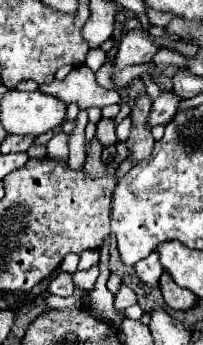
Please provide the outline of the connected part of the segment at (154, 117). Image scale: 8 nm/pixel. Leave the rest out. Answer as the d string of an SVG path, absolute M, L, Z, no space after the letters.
M162 91L162 95L154 101L150 113L150 125L166 125L178 111L180 99L172 91Z

